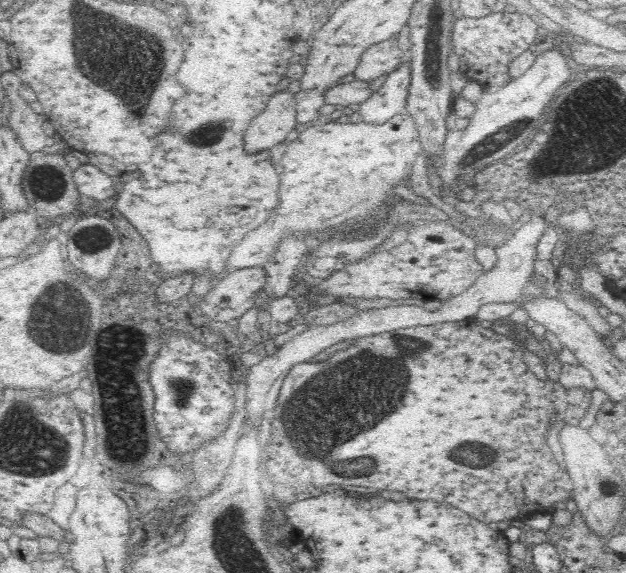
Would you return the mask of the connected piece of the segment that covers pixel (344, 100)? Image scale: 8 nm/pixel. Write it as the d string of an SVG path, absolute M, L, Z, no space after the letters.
M353 80L336 84L325 92L325 101L338 108L358 107L367 98L371 98L376 89L374 82Z

